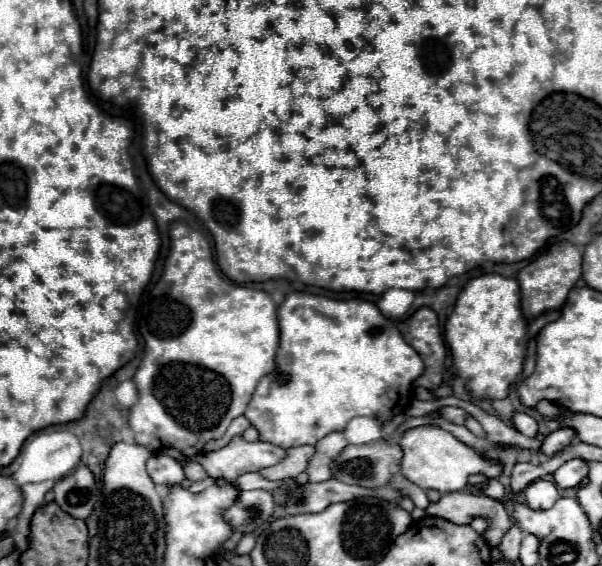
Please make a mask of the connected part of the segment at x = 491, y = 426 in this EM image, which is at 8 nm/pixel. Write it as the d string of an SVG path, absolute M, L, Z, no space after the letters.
M442 398L440 404L454 404L454 406L462 406L470 416L474 416L482 428L486 430L486 438L492 440L492 442L504 442L504 444L514 444L514 446L520 446L524 450L538 450L542 446L542 440L538 438L528 438L524 434L520 434L516 428L504 424L498 416L492 416L492 414L486 414L482 408L470 404L470 402L462 402L458 398Z

